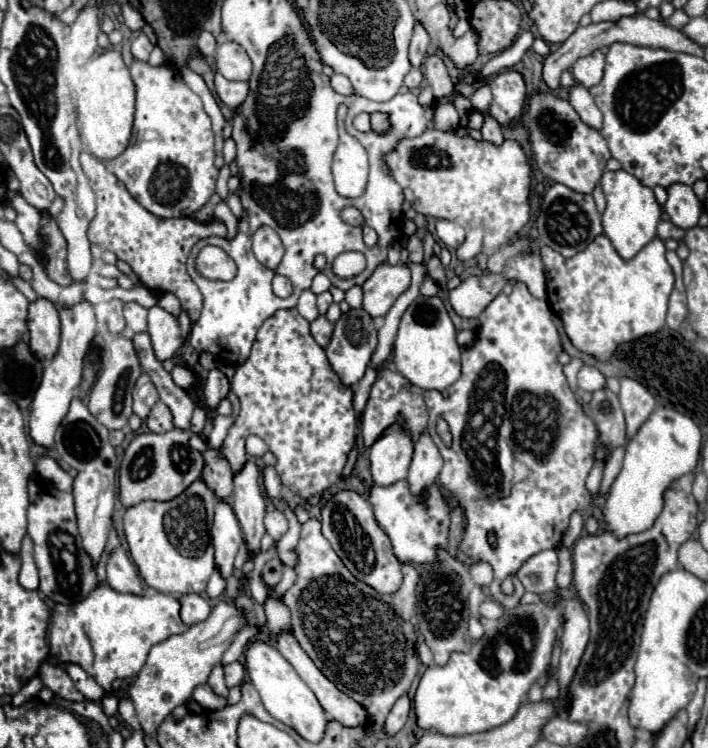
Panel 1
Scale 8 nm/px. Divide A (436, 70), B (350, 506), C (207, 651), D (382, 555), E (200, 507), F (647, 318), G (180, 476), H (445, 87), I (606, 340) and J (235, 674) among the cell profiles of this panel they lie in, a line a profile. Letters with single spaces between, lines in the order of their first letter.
A H
B D
C
E
F I
G
J

